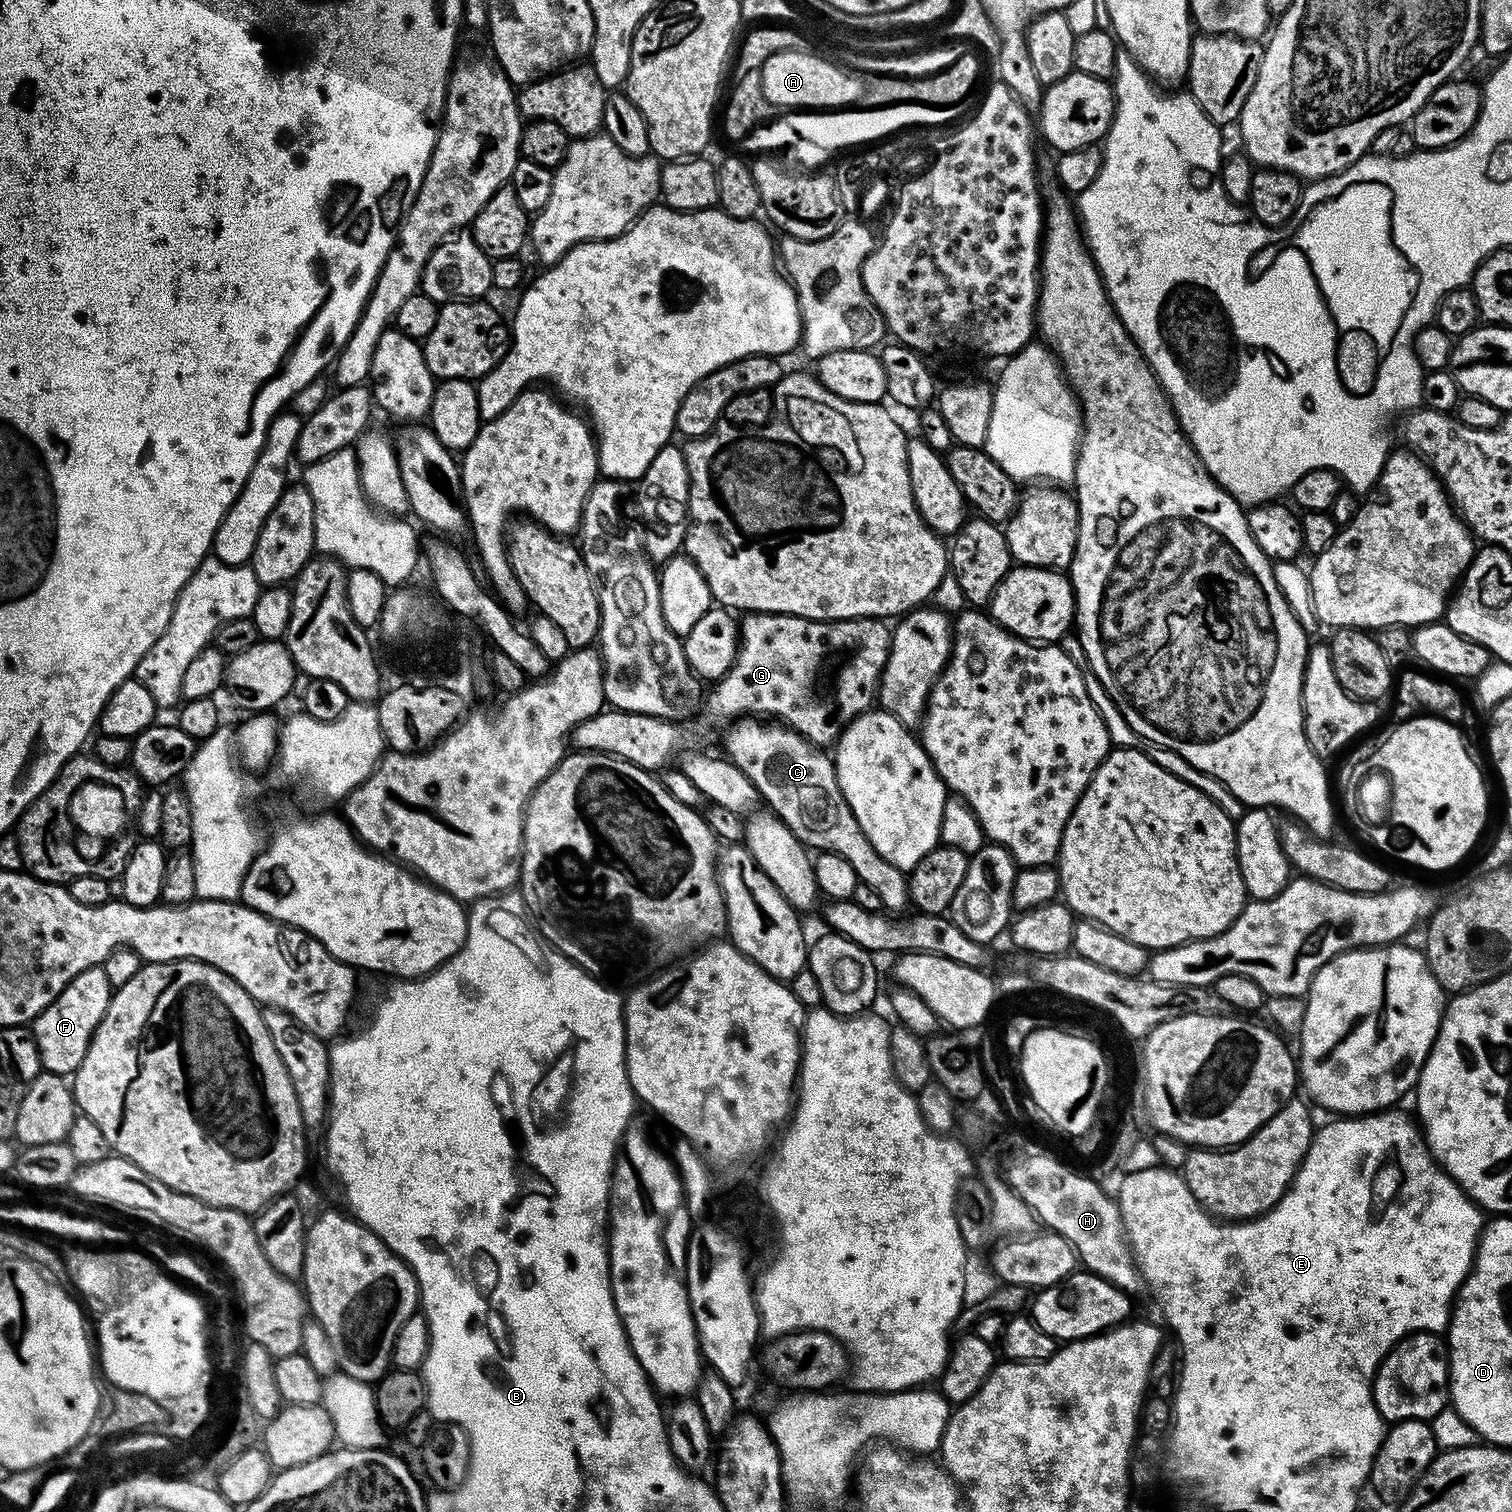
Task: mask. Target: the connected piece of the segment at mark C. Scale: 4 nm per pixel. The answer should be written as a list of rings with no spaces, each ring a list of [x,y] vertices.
[[[745,715],[737,719],[724,733],[724,748],[727,759],[735,764],[742,774],[749,779],[757,791],[759,799],[764,804],[768,803],[773,813],[780,817],[780,821],[789,828],[791,832],[800,839],[800,843],[809,850],[819,850],[820,852],[837,852],[850,866],[854,866],[856,879],[861,885],[864,884],[889,908],[887,911],[900,912],[905,907],[909,907],[908,899],[908,877],[899,868],[895,868],[886,858],[874,850],[874,846],[862,834],[862,826],[858,826],[858,818],[850,810],[842,790],[838,786],[836,768],[831,755],[828,756],[818,749],[812,748],[808,740],[803,740],[799,736],[795,727],[789,726],[784,722],[769,722],[764,718],[757,718],[755,715]]]

